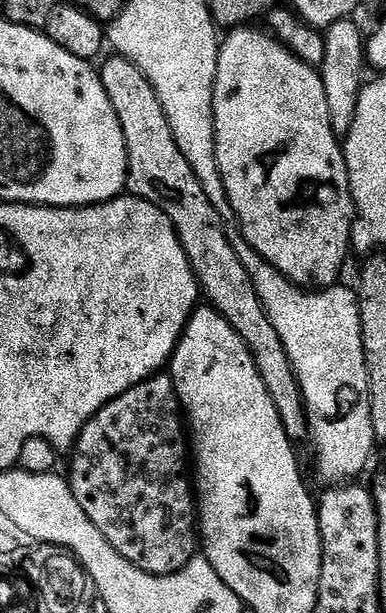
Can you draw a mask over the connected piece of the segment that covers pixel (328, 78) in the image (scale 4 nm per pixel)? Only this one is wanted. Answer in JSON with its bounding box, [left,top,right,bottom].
[319,18,367,138]

